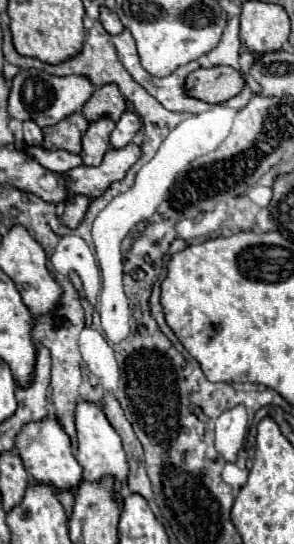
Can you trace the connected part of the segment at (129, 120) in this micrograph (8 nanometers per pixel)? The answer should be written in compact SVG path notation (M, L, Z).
M125 111L121 115L121 119L117 121L117 127L115 131L111 133L111 147L119 149L119 147L125 147L127 143L133 143L135 137L139 135L139 129L141 129L141 121L135 113L129 113Z

